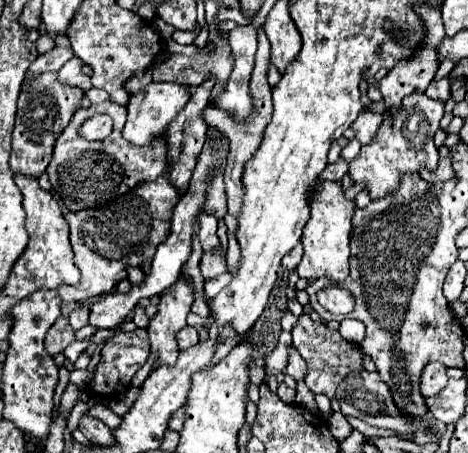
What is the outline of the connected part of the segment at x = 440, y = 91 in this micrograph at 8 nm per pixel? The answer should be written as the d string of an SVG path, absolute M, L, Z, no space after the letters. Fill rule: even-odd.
M447 77L435 81L433 85L429 85L429 89L425 91L425 95L427 95L427 97L433 97L433 99L447 101L447 99L451 97L451 89L449 89L449 81L447 81Z

